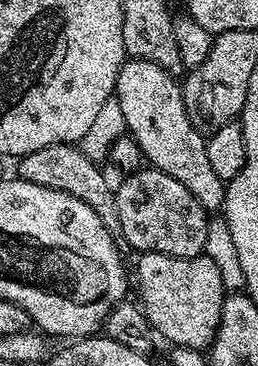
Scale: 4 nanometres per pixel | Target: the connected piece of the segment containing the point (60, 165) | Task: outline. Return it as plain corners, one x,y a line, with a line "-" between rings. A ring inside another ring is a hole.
71,143
46,145
46,149
38,149
34,153
23,156
19,163
19,178
34,181
38,185
46,185
50,189
58,189
62,193
70,193
70,197
78,197
78,201
86,201
86,205
90,205
90,209
94,209
94,213
102,217
108,231
119,232
116,192
113,184
108,184
107,177
100,172
101,168
91,163
81,153
79,146

